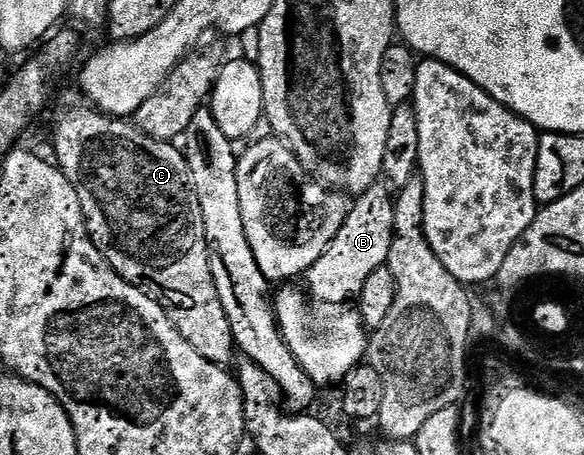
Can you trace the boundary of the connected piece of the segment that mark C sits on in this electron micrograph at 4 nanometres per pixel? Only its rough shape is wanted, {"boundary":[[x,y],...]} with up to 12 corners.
{"boundary":[[86,106],[53,157],[90,239],[204,360],[236,355],[185,153]]}

